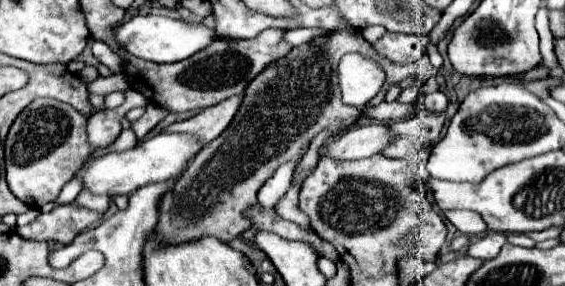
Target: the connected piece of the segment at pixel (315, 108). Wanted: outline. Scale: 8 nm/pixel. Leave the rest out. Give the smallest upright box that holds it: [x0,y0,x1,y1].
[154,28,418,244]

